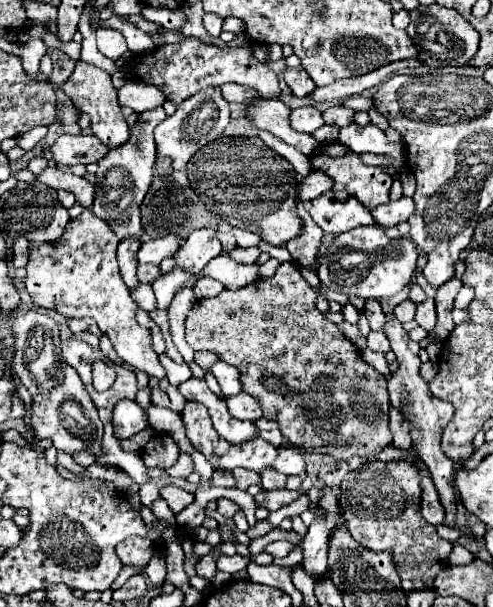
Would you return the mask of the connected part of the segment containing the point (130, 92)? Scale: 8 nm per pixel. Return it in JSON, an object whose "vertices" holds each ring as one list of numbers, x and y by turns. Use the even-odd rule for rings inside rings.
{"vertices":[[128,81,118,89,118,101,136,109,136,113,142,113,162,105,166,101,162,93,162,89,156,89,154,85,148,85,144,81]]}

